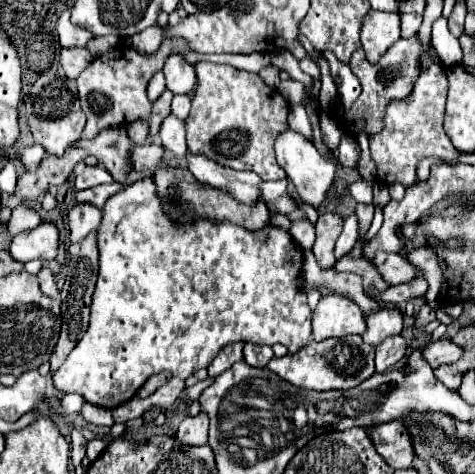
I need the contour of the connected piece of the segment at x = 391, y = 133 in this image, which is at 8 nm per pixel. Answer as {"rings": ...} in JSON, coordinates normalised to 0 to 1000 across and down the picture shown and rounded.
{"rings":[[[907,129],[891,133],[891,150],[869,184],[869,196],[853,213],[827,213],[815,226],[811,272],[781,289],[781,331],[794,344],[794,382],[827,390],[844,386],[853,395],[878,390],[874,348],[895,331],[962,335],[966,323],[954,314],[954,302],[933,276],[937,243],[937,205],[941,205],[941,158],[933,141],[920,141]]]}

